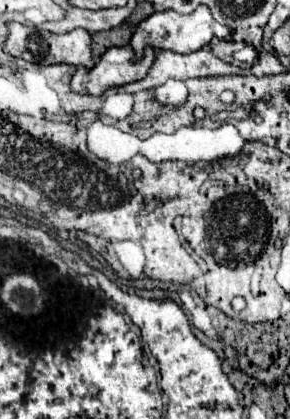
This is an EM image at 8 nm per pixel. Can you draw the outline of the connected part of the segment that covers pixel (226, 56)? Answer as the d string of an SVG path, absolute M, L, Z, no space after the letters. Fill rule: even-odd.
M213 38L211 40L211 50L215 52L215 56L219 56L219 58L225 60L225 62L235 63L244 68L250 68L253 65L236 61L233 56L236 52L242 50L246 44L245 42L235 42L231 39Z

